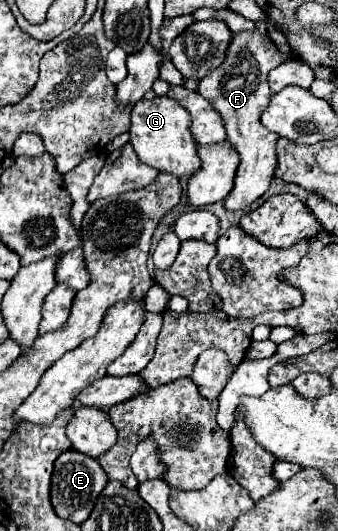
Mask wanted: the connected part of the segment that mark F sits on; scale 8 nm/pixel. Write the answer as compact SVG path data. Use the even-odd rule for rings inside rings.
M259 20L255 22L255 30L243 30L233 34L223 66L207 72L205 78L199 82L197 92L205 100L209 100L211 106L215 106L215 110L221 114L227 130L227 140L235 146L235 150L241 156L235 186L225 198L225 206L229 210L241 210L255 202L269 188L269 182L273 178L277 166L275 142L279 140L279 136L263 128L261 114L265 112L271 98L267 74L289 58L293 58L293 54L289 50L287 38L279 30L275 30L271 22Z

